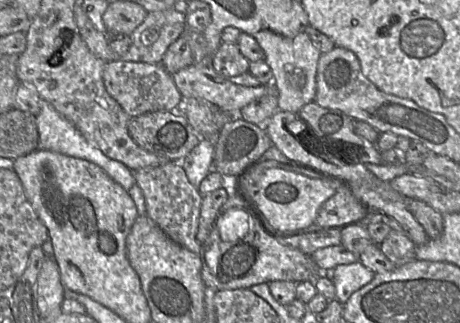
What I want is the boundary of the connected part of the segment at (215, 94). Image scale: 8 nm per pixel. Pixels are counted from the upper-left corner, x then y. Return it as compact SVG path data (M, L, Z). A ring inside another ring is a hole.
M193 63L172 74L172 78L184 99L197 98L207 102L213 107L232 115L232 120L239 118L238 113L244 106L268 93L267 84L249 72L234 77L224 77L212 68L211 63Z

